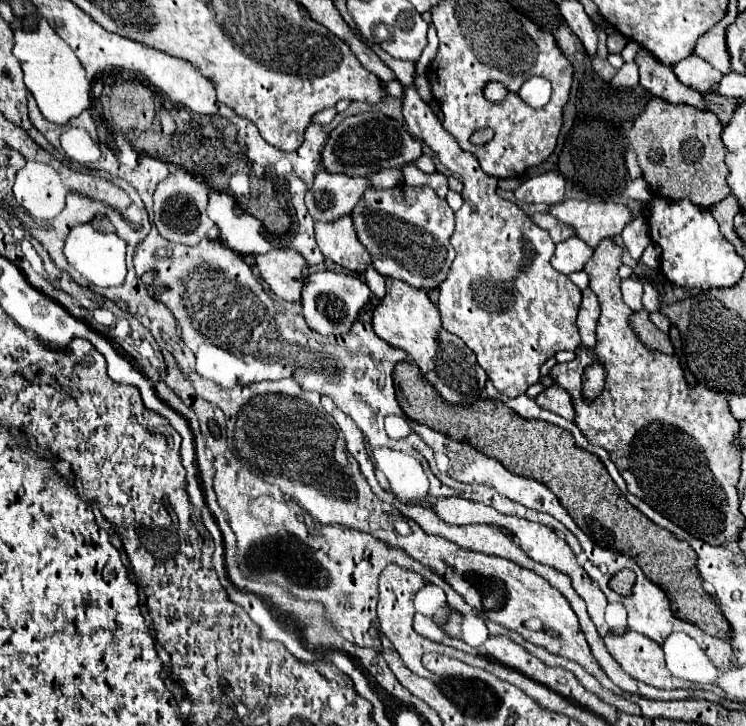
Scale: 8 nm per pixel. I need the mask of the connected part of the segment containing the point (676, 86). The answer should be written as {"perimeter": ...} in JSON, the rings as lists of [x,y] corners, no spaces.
{"perimeter":[[[638,49],[634,57],[638,69],[640,69],[640,85],[650,91],[652,95],[668,101],[668,103],[684,103],[692,105],[696,109],[706,109],[706,101],[702,93],[696,93],[694,89],[682,85],[674,71],[668,69],[666,65],[660,65],[652,53],[646,49]]]}

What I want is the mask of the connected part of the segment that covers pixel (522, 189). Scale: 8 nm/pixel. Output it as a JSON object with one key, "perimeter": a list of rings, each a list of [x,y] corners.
{"perimeter":[[[556,171],[542,173],[524,181],[518,189],[514,189],[514,197],[522,203],[544,203],[556,205],[564,199],[564,177]]]}

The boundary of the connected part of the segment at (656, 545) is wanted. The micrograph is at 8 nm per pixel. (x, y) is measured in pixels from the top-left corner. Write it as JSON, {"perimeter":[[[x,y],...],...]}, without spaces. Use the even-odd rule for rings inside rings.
{"perimeter":[[[402,361],[396,365],[394,381],[398,403],[412,421],[432,427],[450,439],[476,447],[516,475],[544,483],[596,545],[624,551],[636,559],[644,575],[666,591],[676,617],[698,625],[712,637],[730,637],[730,623],[702,587],[694,549],[686,541],[676,539],[670,531],[652,523],[634,505],[630,505],[612,481],[604,463],[596,455],[580,449],[570,431],[548,425],[546,421],[526,421],[500,401],[492,403],[488,399],[480,399],[472,407],[450,405],[438,397],[436,389],[424,379],[418,365],[412,361]]]}

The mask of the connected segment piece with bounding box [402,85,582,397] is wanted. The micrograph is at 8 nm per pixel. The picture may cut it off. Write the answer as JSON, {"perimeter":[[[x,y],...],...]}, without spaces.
{"perimeter":[[[404,85],[402,115],[408,131],[422,139],[446,169],[464,181],[464,205],[454,213],[456,229],[452,245],[456,259],[448,279],[440,285],[438,311],[442,327],[460,337],[478,357],[494,387],[518,397],[540,381],[540,367],[560,349],[574,351],[580,345],[576,315],[582,291],[550,265],[554,241],[512,201],[496,195],[498,179],[486,175],[472,153],[464,153],[456,139],[440,125],[414,85]]]}

